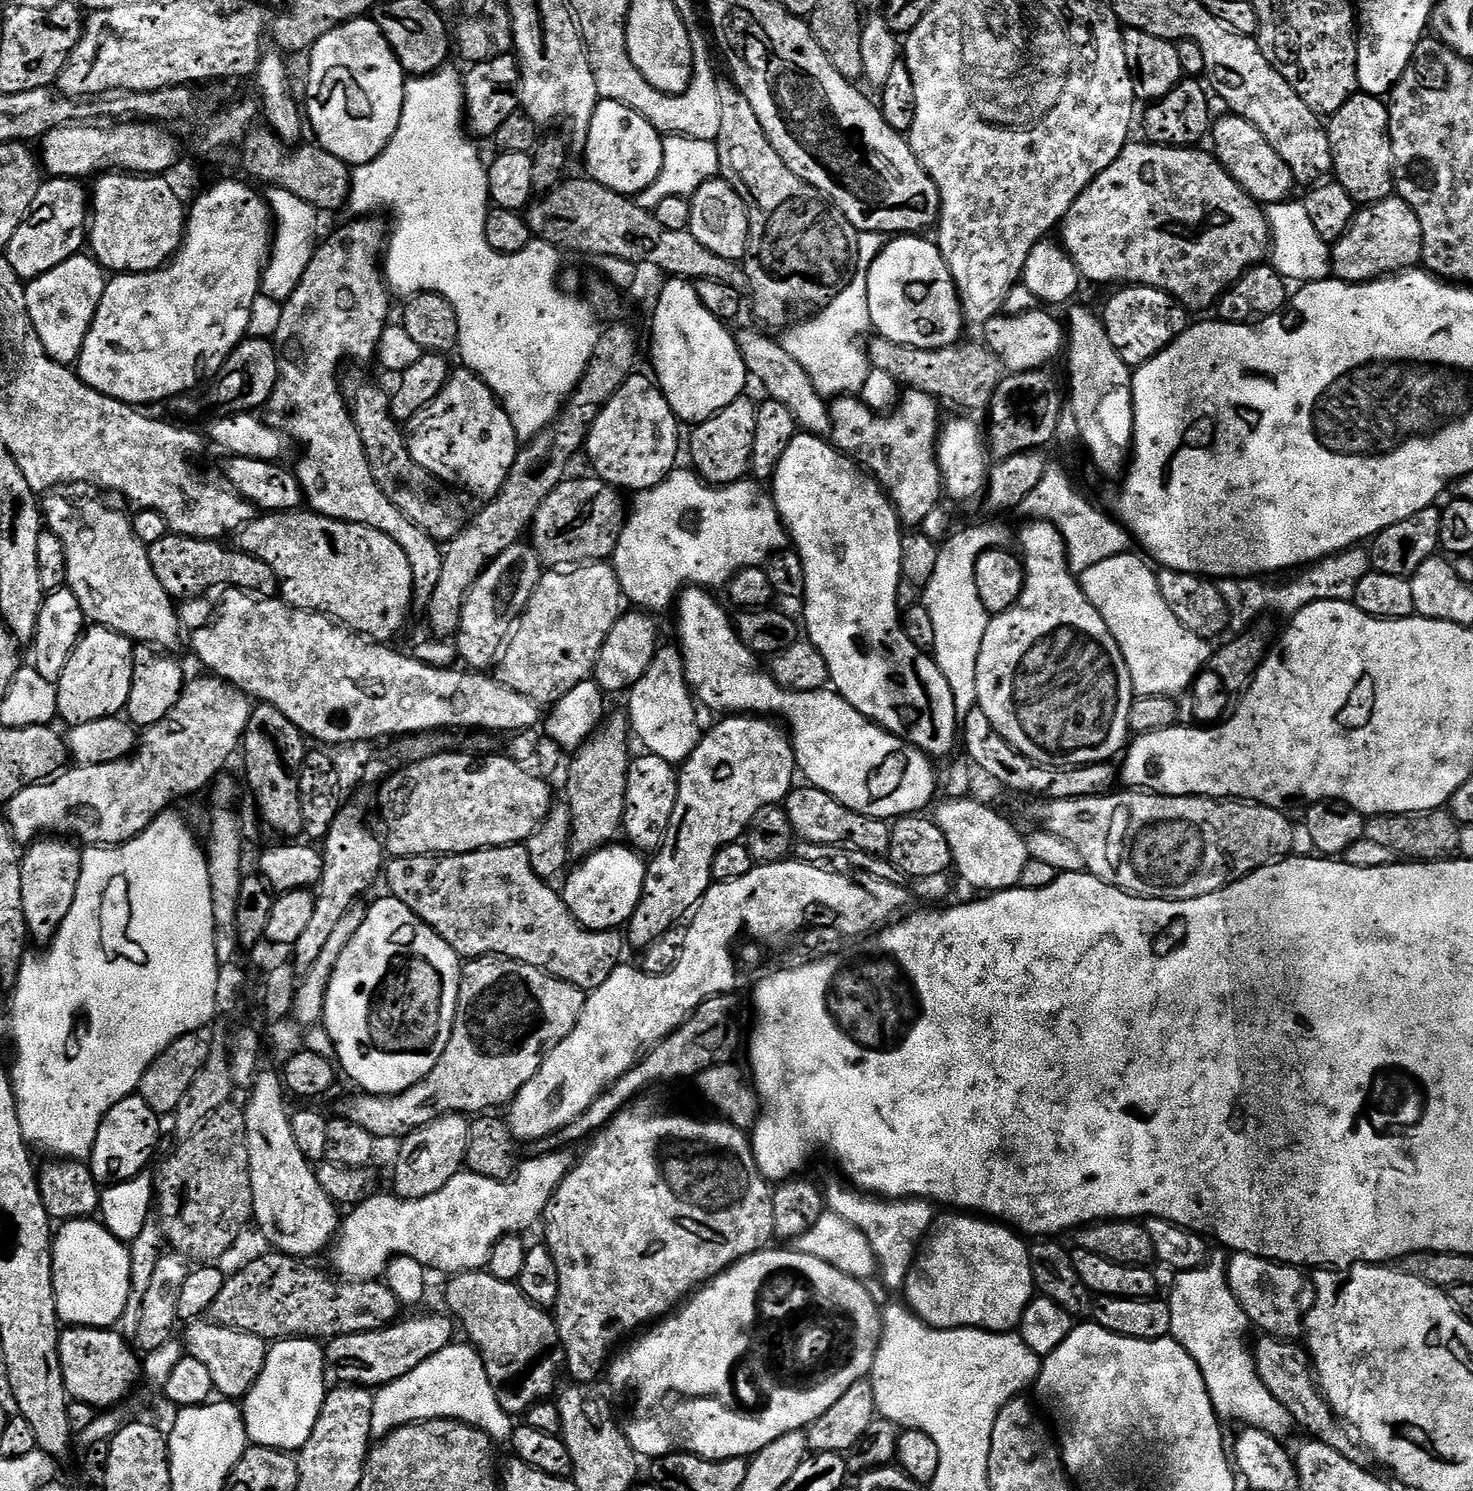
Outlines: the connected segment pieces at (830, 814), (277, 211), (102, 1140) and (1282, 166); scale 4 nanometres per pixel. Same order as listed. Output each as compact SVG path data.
M811 786L793 787L791 794L784 799L783 810L790 822L793 833L803 843L818 844L853 844L856 852L865 852L871 856L887 857L890 850L890 834L892 829L889 821L870 818L866 814L858 814L842 802L838 802L830 794Z
M269 187L266 199L272 209L274 235L268 262L264 266L262 292L265 297L268 295L272 300L283 302L290 298L290 294L294 294L298 282L302 282L302 274L306 274L306 266L310 266L312 255L316 253L316 227L321 217L314 206L302 202L298 194L290 194L290 190L285 188Z
M138 1094L126 1097L105 1114L90 1157L90 1167L97 1184L126 1183L148 1168L146 1166L160 1144L160 1120L161 1117L150 1110L148 1103Z
M1235 114L1217 115L1210 129L1211 151L1214 153L1220 165L1232 176L1233 180L1242 185L1261 206L1269 204L1282 204L1289 199L1292 188L1297 187L1294 174L1286 162L1282 162L1281 156L1266 142L1262 130L1254 126L1254 122L1246 122L1246 118Z

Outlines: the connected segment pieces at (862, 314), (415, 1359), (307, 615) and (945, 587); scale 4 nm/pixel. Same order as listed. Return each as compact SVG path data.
M859 233L858 254L856 255L859 271L852 281L830 303L823 305L817 311L820 313L813 320L808 320L805 324L794 325L793 323L783 333L785 336L779 337L779 342L786 350L786 354L790 354L790 358L794 358L794 362L798 362L798 366L802 366L806 374L810 374L810 382L814 382L820 395L825 398L856 396L862 390L863 382L866 381L870 371L866 337L872 328L872 319L868 301L867 272L874 258L878 258L885 243L885 233Z
M416 1316L413 1320L397 1319L384 1328L373 1332L359 1332L335 1336L326 1344L326 1360L336 1371L337 1381L348 1386L379 1390L384 1385L410 1374L414 1366L422 1366L426 1358L438 1354L438 1350L453 1343L455 1332L458 1332L453 1317L444 1316Z
M221 586L219 588L210 588L206 592L201 592L199 596L193 596L191 598L185 599L183 603L179 605L178 611L180 613L180 627L185 633L188 632L192 635L192 648L196 651L196 656L205 664L207 671L211 675L218 676L222 680L227 680L229 684L233 684L236 688L241 688L242 691L248 693L249 696L255 698L257 701L274 706L278 710L282 710L282 714L286 714L286 718L290 718L290 722L294 722L294 726L298 726L298 730L303 732L305 737L309 741L321 740L324 744L360 744L363 740L380 740L383 736L404 736L407 737L409 734L432 734L437 730L444 730L440 728L472 728L468 730L483 730L488 734L501 734L500 732L510 732L509 734L517 734L519 732L530 731L532 729L539 729L542 724L542 712L541 705L537 704L536 701L526 698L526 694L518 694L518 690L512 690L510 686L506 686L501 680L499 680L495 675L485 674L480 670L463 670L464 672L459 672L459 667L453 666L451 668L435 668L429 664L423 664L415 655L403 656L400 652L395 652L392 646L389 646L384 642L377 642L375 640L369 640L367 636L361 636L359 632L353 632L351 628L335 621L331 616L324 615L323 612L307 612L301 608L294 608L291 604L284 603L283 599L280 598L257 598L255 595L249 594L245 589L233 588L231 586Z
M980 524L977 528L964 528L961 532L955 532L956 531L953 531L951 535L940 544L938 566L934 569L934 578L930 578L930 582L925 584L922 589L922 595L924 595L924 597L922 597L922 603L924 607L930 610L930 618L934 622L934 646L932 647L932 652L934 653L935 662L942 670L946 682L950 682L950 694L954 694L954 710L956 711L957 717L962 718L966 714L970 714L970 710L977 707L978 704L978 650L982 650L982 638L986 634L986 626L990 619L990 614L982 606L982 598L978 598L978 586L974 586L974 566L983 552L991 548L1001 547L1003 540L1000 539L1003 538L1004 532L1000 528L995 528L992 524Z

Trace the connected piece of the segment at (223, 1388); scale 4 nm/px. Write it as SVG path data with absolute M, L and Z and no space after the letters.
M208 1318L193 1320L185 1328L188 1329L185 1330L184 1336L182 1335L183 1347L187 1355L198 1358L198 1362L206 1365L210 1378L214 1378L216 1392L224 1398L247 1396L262 1374L262 1366L266 1366L269 1345L254 1334L213 1324Z

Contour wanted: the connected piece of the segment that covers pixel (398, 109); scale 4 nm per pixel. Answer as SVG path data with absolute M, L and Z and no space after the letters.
M371 18L347 20L330 34L318 38L310 50L308 60L308 89L304 96L308 99L306 116L313 124L315 143L322 145L334 158L342 158L349 166L369 164L394 138L398 122L402 118L406 73L394 50L386 42L382 30Z

